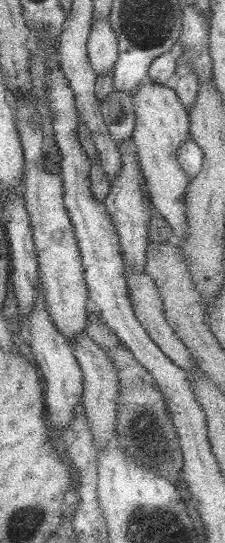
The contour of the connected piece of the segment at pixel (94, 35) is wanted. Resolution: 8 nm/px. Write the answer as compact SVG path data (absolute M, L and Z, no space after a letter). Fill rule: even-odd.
M91 19L86 40L86 55L96 75L111 73L117 60L117 43L113 30L105 20Z

